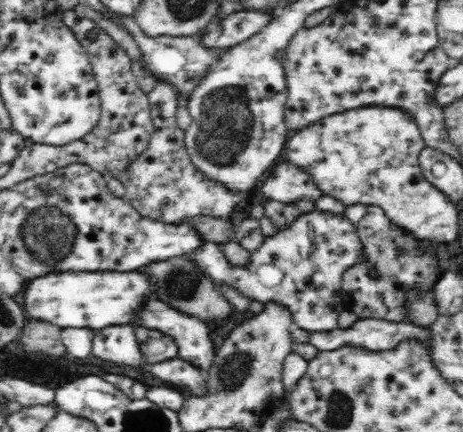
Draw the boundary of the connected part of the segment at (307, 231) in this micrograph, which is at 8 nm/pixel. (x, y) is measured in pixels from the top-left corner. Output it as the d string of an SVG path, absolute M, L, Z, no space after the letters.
M322 211L303 214L284 231L267 237L257 250L249 251L250 260L244 266L229 263L220 244L208 241L187 256L200 272L220 285L235 288L249 302L273 301L284 305L292 313L293 324L310 334L338 327L339 315L346 309L343 274L355 262L365 262L356 224L344 215Z

